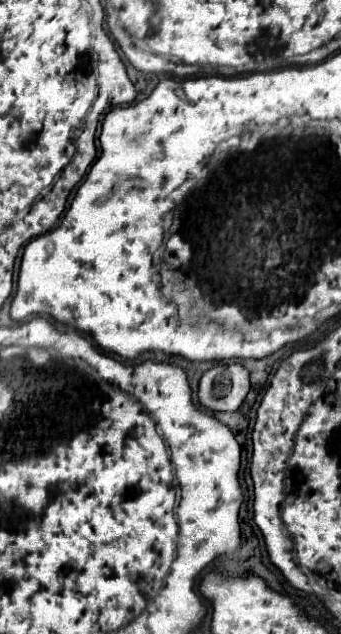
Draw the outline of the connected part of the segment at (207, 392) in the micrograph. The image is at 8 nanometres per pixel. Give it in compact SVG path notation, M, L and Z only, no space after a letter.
M213 365L199 381L199 401L211 411L235 411L249 387L249 371L243 365Z

